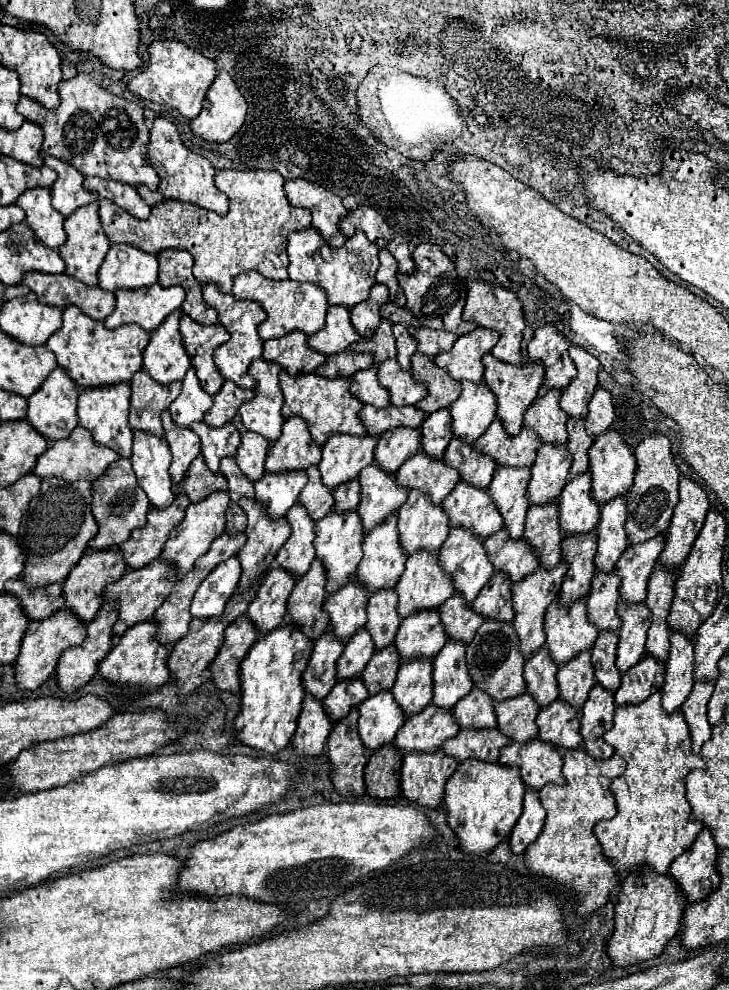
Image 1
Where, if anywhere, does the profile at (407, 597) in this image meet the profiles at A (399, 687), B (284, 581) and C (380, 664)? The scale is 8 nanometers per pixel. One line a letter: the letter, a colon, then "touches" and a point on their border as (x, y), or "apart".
A: apart
B: apart
C: apart

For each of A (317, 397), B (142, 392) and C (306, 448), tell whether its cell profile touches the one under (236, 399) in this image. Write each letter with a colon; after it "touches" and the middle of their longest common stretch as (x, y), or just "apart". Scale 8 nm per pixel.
A: apart
B: apart
C: apart

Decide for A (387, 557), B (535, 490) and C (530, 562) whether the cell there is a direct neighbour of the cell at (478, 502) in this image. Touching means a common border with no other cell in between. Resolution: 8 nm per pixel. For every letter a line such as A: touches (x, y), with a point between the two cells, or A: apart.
A: apart
B: apart
C: touches (494, 532)

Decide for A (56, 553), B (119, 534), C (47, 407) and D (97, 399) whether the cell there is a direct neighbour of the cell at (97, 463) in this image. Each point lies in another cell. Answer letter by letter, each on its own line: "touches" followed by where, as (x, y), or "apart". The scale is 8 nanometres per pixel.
A: touches (67, 480)
B: touches (106, 468)
C: touches (65, 437)
D: touches (98, 441)

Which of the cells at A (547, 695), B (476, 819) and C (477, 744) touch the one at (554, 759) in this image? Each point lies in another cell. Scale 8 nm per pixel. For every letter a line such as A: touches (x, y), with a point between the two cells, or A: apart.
A: apart
B: touches (518, 772)
C: touches (500, 748)

